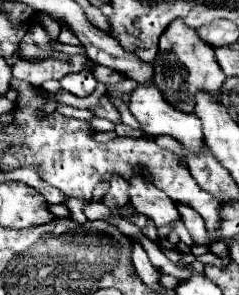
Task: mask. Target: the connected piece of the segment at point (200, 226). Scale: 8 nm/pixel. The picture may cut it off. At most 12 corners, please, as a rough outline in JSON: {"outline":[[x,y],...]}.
{"outline":[[177,203],[193,241],[207,245],[207,229],[195,209]]}

